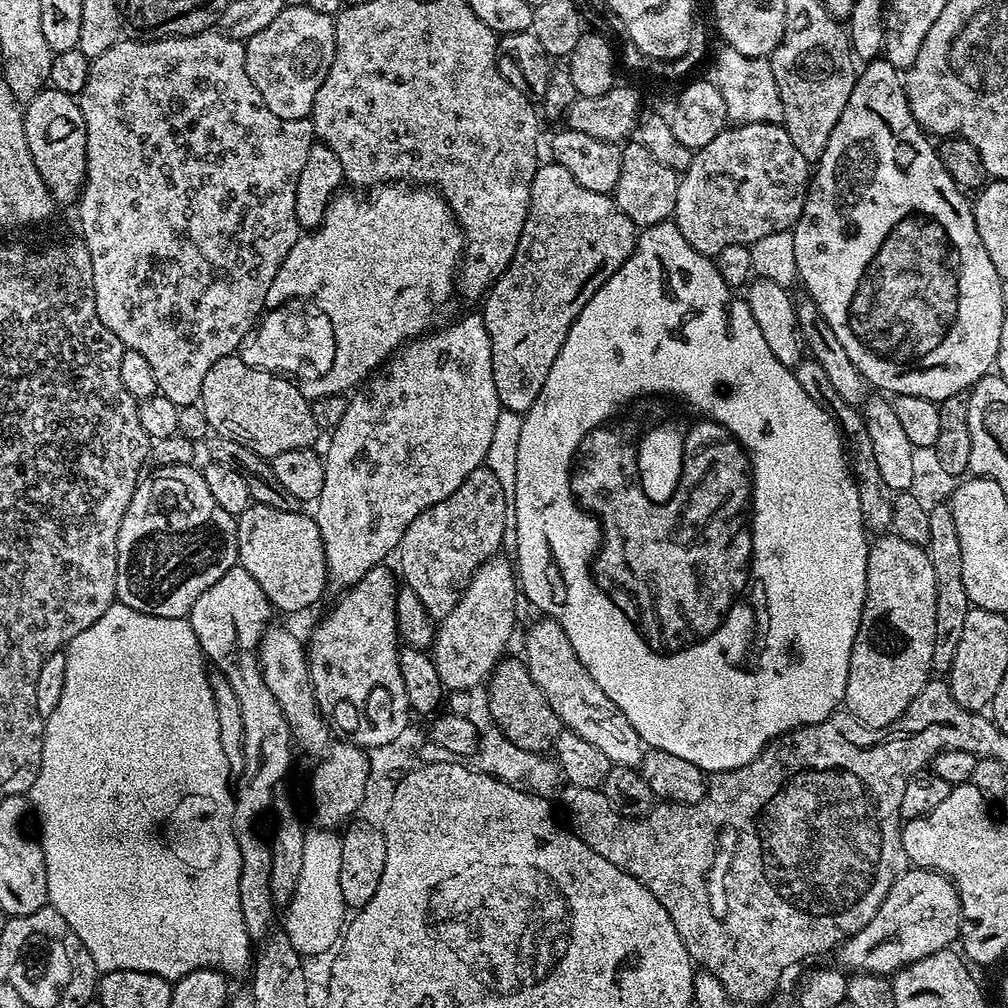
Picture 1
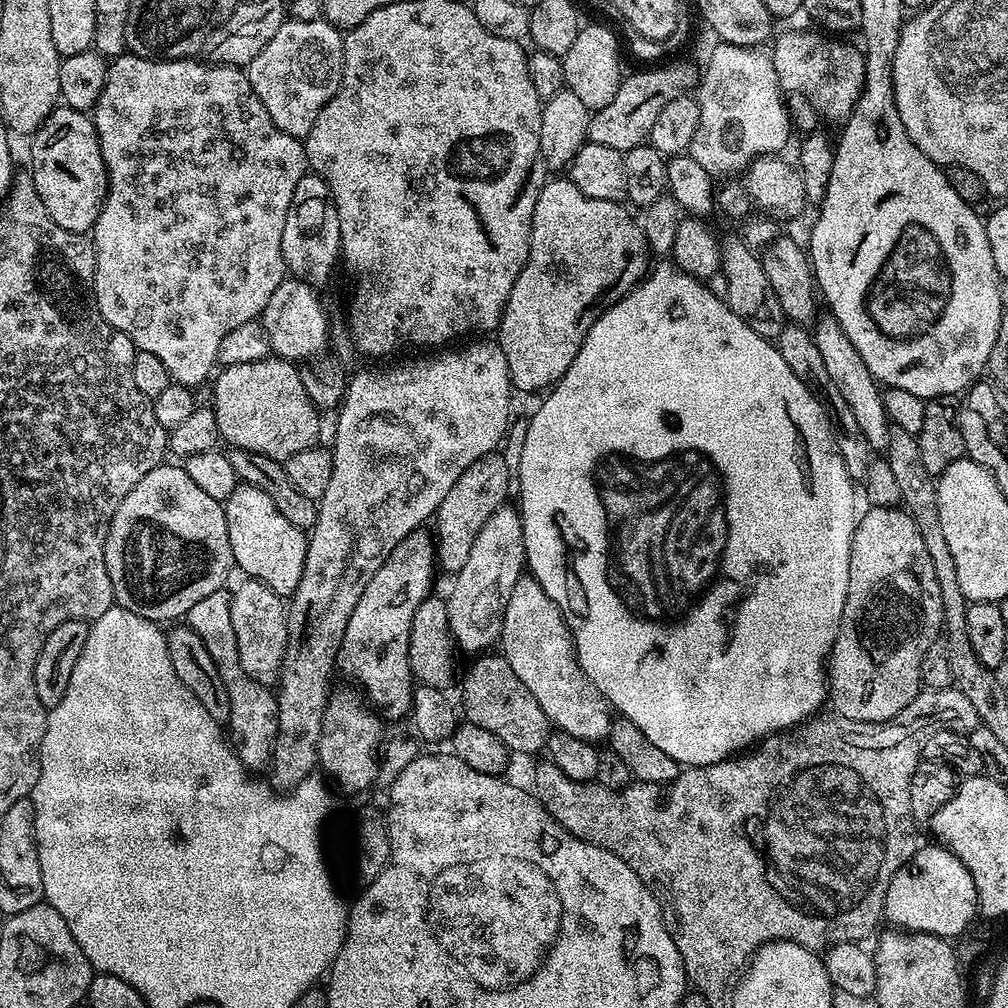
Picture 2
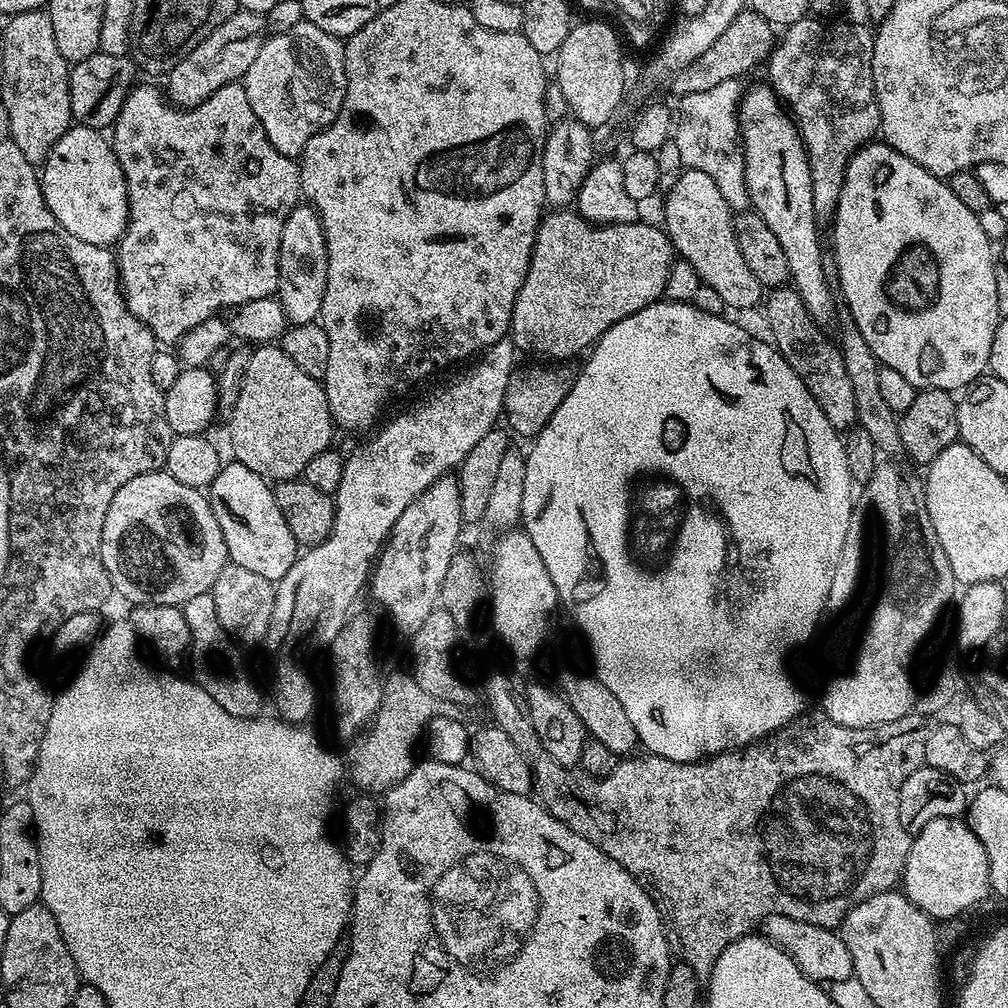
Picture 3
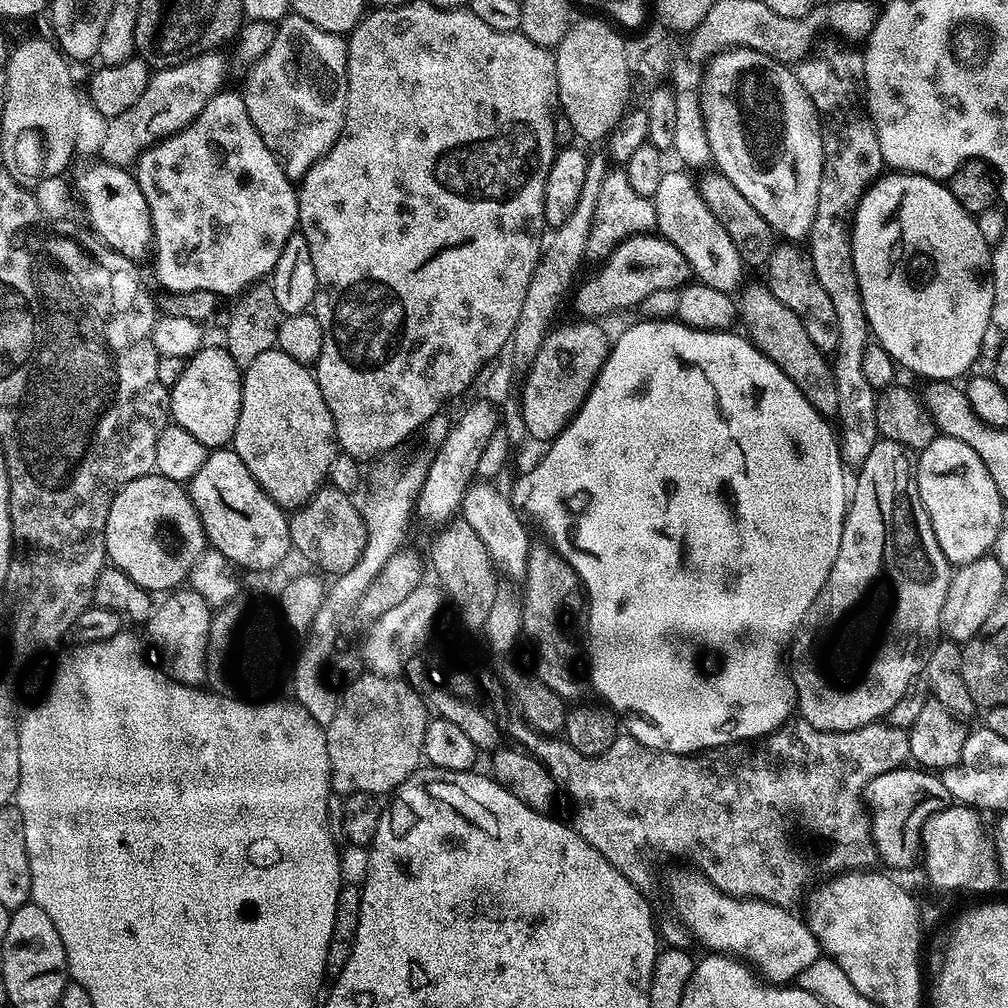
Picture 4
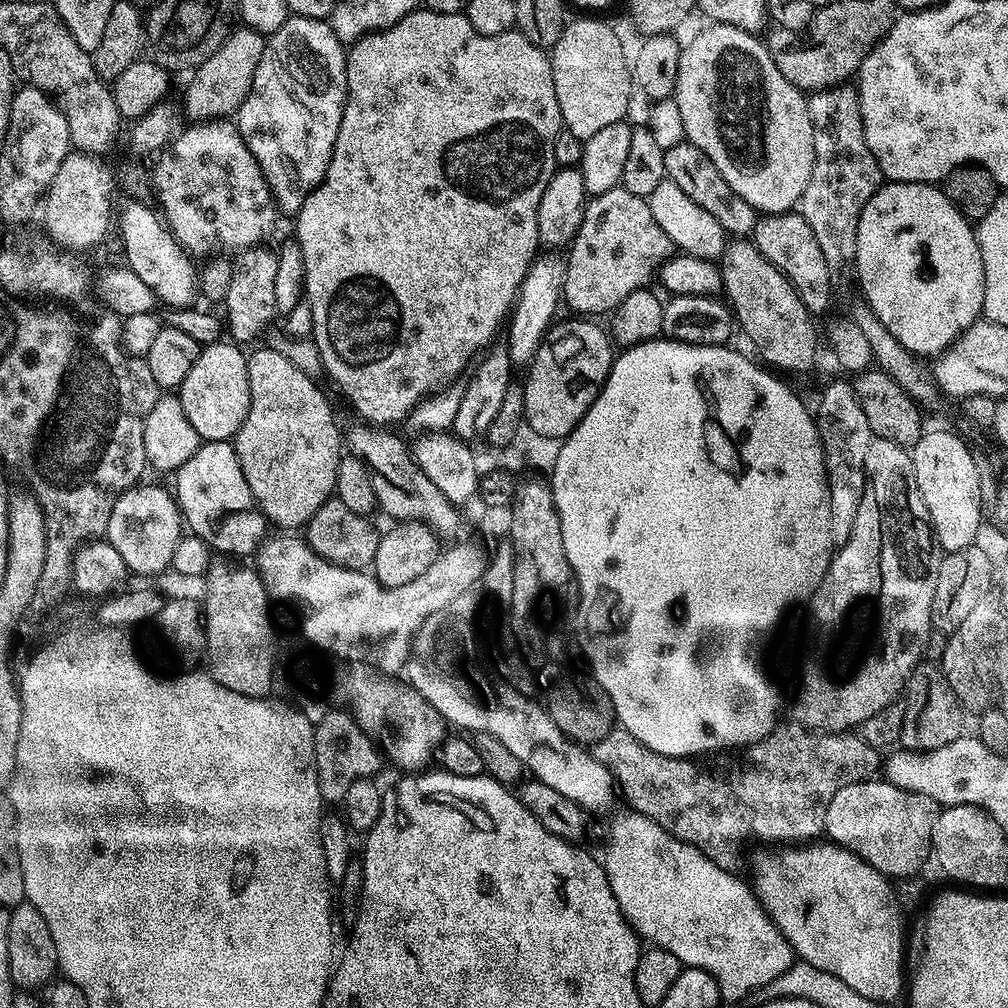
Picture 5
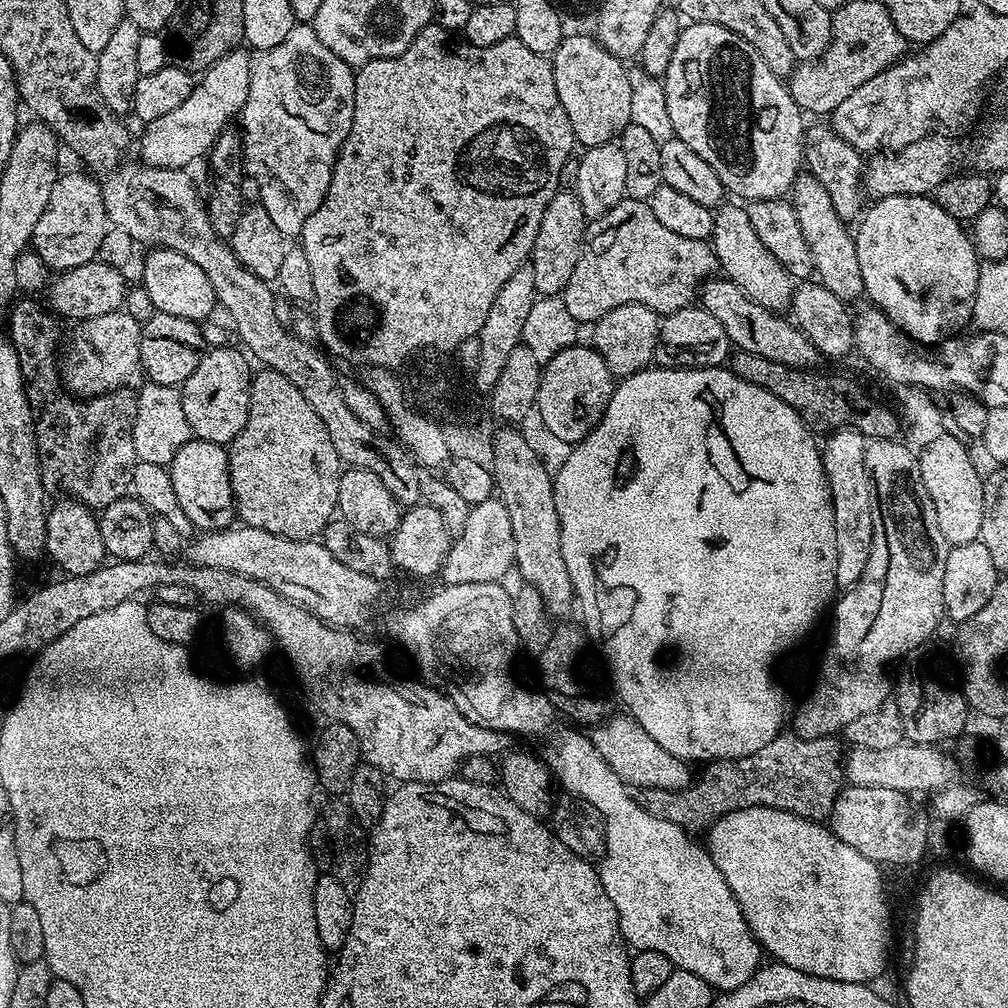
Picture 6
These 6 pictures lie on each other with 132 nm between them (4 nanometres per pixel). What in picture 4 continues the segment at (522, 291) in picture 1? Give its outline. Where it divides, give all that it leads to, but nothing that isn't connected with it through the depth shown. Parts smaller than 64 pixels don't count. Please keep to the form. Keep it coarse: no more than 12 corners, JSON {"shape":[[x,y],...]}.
{"shape":[[659,234],[629,236],[584,284],[588,318],[682,289],[692,267]]}

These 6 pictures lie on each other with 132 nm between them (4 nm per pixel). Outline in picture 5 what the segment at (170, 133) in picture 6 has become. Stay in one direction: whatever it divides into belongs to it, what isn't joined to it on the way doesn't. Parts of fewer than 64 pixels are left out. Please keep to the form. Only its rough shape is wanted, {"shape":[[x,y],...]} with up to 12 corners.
{"shape":[[232,33],[191,73],[193,121],[239,112],[266,36]]}

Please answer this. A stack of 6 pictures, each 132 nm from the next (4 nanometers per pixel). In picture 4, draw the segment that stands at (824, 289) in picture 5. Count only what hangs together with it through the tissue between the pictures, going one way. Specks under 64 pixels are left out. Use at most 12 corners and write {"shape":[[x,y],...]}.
{"shape":[[777,243],[766,287],[835,353],[838,314],[799,247]]}

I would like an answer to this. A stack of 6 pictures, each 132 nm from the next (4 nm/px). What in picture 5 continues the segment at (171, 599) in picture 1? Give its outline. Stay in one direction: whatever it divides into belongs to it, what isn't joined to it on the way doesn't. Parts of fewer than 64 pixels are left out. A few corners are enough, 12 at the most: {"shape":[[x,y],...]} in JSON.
{"shape":[[144,483],[114,502],[106,540],[129,573],[171,569],[182,535],[169,489]]}

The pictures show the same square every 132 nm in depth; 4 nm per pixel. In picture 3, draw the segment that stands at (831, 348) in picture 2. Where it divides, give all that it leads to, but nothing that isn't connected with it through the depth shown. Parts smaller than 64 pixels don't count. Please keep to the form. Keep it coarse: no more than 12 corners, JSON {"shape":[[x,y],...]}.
{"shape":[[771,83],[738,109],[748,198],[821,326],[824,277],[808,152]]}

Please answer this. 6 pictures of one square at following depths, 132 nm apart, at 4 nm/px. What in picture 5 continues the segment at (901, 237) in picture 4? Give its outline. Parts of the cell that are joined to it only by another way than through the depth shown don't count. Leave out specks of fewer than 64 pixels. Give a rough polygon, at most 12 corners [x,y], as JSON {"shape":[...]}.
{"shape":[[885,183],[854,276],[939,357],[982,316],[973,225],[936,184]]}

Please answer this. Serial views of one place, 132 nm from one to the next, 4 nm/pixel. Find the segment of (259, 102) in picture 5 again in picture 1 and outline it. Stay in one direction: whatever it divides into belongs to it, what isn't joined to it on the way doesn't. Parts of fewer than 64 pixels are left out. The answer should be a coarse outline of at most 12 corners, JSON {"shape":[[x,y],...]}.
{"shape":[[285,6],[244,44],[278,118],[311,117],[334,62],[333,17]]}

